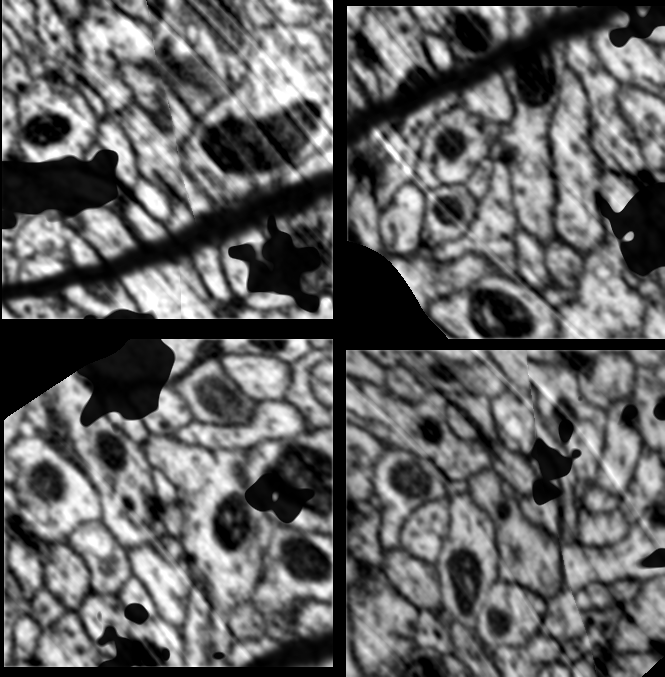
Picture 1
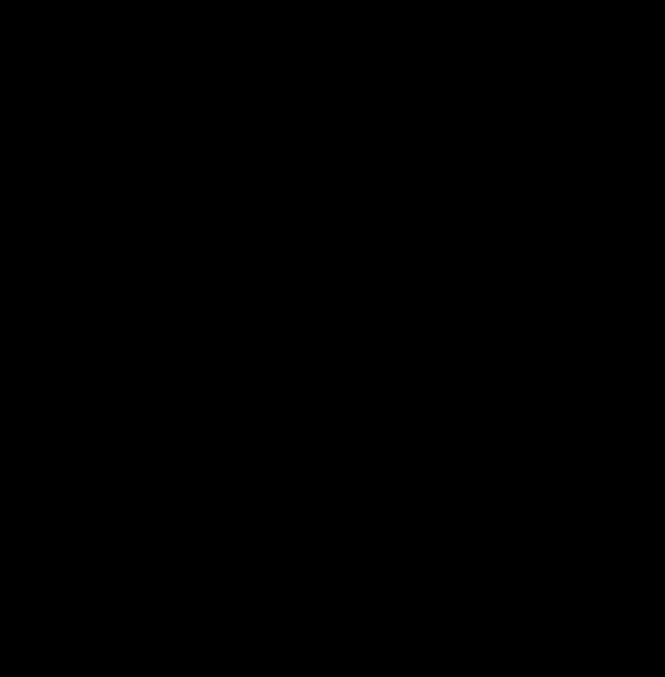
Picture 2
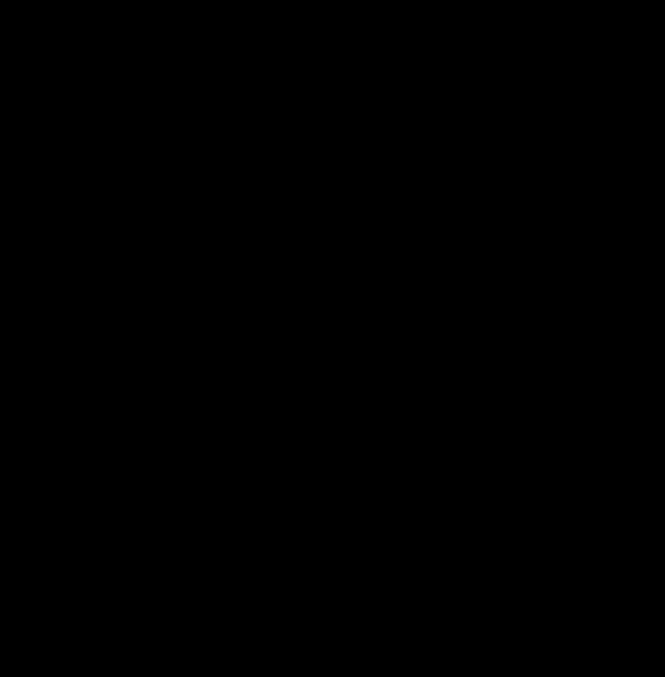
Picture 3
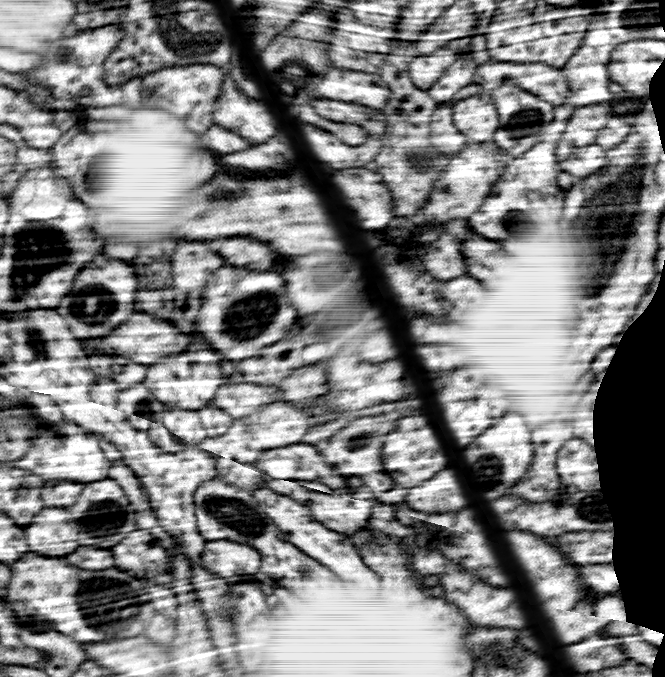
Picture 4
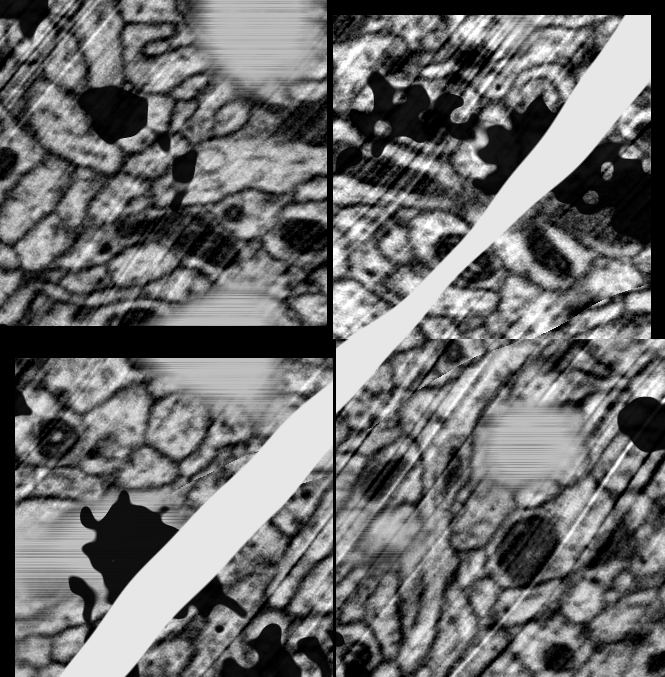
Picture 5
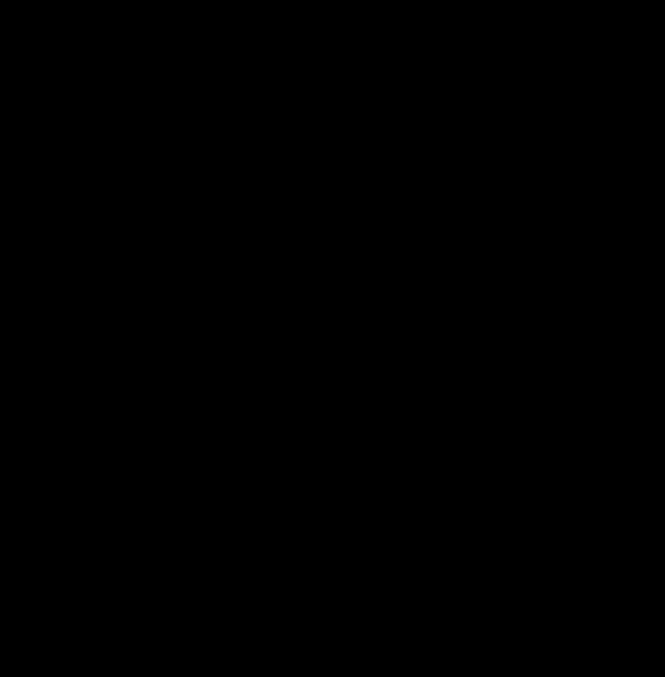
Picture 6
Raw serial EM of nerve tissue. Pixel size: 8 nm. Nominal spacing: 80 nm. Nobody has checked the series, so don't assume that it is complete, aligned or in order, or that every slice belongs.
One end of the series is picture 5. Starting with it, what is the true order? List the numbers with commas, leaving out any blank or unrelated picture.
5, 4, 1

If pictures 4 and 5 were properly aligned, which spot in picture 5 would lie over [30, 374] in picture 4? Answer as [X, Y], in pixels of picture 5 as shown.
[548, 321]

